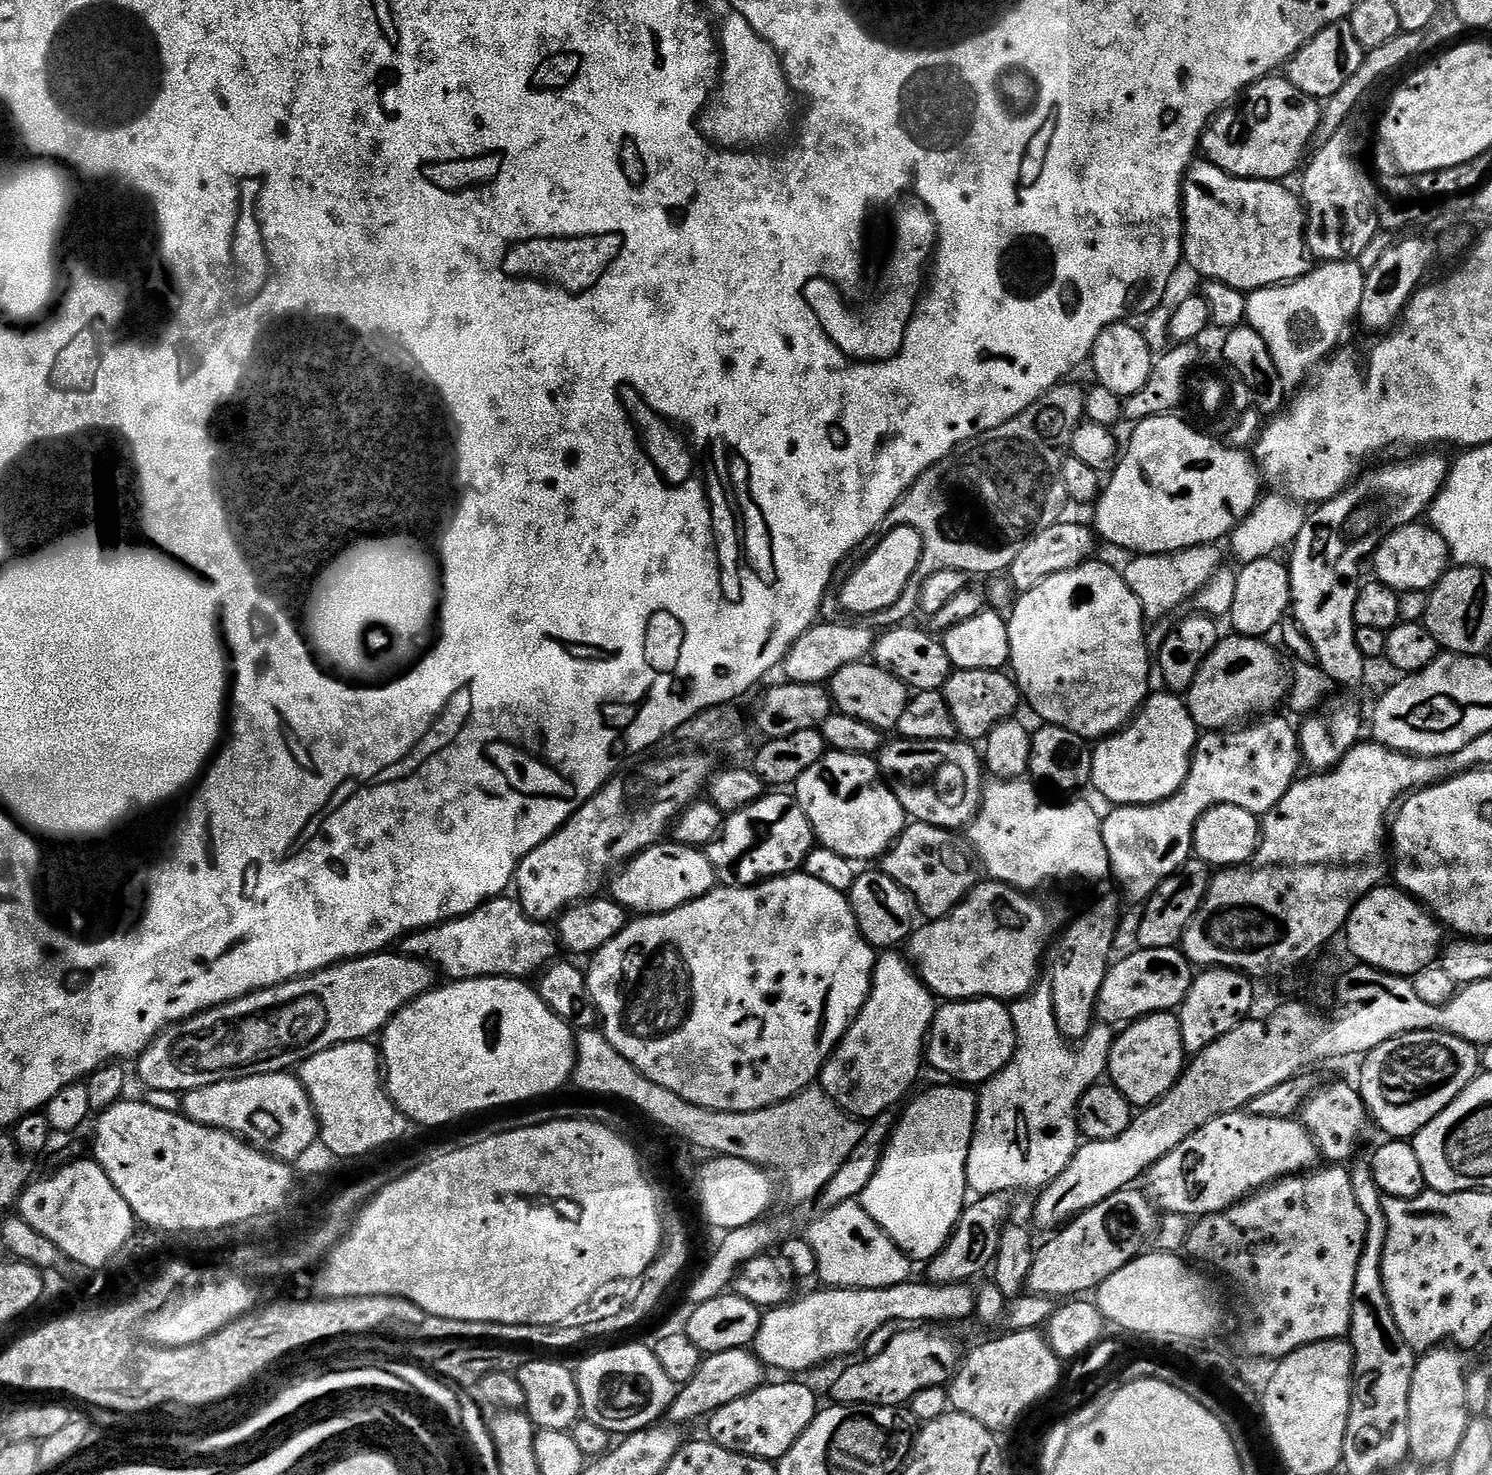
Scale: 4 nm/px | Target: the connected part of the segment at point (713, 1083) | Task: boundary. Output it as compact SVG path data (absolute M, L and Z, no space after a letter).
M802 870L751 886L731 887L717 886L702 898L669 912L629 919L628 925L617 936L610 938L606 946L594 953L586 975L602 1025L602 1035L608 1039L610 1046L614 1046L614 1050L618 1050L618 1054L622 1054L622 1058L626 1058L626 1062L650 1078L650 1082L678 1094L686 1102L701 1104L711 1112L753 1112L789 1100L817 1083L824 1064L840 1045L872 992L872 972L876 969L877 953L860 933L851 899L845 893L818 882L818 878L810 878Z

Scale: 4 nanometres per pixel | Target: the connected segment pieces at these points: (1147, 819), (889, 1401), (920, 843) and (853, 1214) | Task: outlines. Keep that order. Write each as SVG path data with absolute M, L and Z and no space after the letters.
M1280 714L1257 719L1239 730L1205 731L1197 739L1196 748L1192 752L1186 782L1182 782L1182 786L1173 796L1157 804L1122 804L1113 807L1110 816L1102 822L1102 838L1110 854L1111 875L1116 876L1117 882L1120 883L1125 896L1123 899L1147 901L1148 897L1155 894L1163 880L1176 875L1193 859L1194 830L1198 826L1198 818L1202 818L1206 810L1229 804L1242 806L1242 810L1250 810L1257 818L1262 818L1267 812L1274 810L1278 802L1282 802L1290 786L1296 783L1301 775L1300 768L1302 769L1302 757L1297 729L1294 724L1292 728L1291 722L1283 720Z
M912 1326L897 1331L896 1336L882 1350L882 1354L861 1359L861 1364L852 1364L832 1384L832 1404L880 1404L884 1408L899 1408L907 1405L913 1398L927 1388L944 1388L956 1374L962 1363L962 1352L956 1349L952 1340L939 1336L936 1332L927 1332L927 1327Z
M909 823L884 853L882 863L885 874L911 894L919 915L928 922L953 912L978 883L978 860L969 841L955 831L929 824Z
M855 1199L825 1209L809 1224L804 1238L814 1250L817 1277L827 1287L884 1289L907 1283L914 1268L907 1255Z

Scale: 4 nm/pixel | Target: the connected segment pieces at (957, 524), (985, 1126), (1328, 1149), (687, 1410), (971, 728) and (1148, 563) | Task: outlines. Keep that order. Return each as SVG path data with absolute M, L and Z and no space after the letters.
M1072 382L1057 384L1045 396L1022 410L1022 414L1010 418L994 430L959 444L951 454L930 466L908 487L907 494L894 506L894 510L890 510L887 523L913 527L924 543L927 560L914 570L905 592L892 606L870 615L871 629L887 630L911 621L911 616L920 612L922 586L926 578L932 576L933 570L958 570L969 577L987 578L1007 573L1022 546L1026 546L1026 542L1030 542L1030 538L1034 538L1041 528L1061 519L1060 511L1064 504L1069 503L1066 482L1062 482L1062 462L1072 447L1074 430L1085 419L1085 389L1068 383Z
M1044 982L1037 983L1028 995L1011 1001L1010 1007L1016 1031L1016 1053L997 1076L984 1081L978 1092L976 1133L968 1151L966 1166L968 1187L977 1197L992 1196L995 1192L1016 1194L1019 1188L1035 1193L1047 1188L1064 1173L1066 1166L1076 1156L1078 1141L1082 1136L1076 1108L1086 1090L1101 1083L1107 1073L1114 1039L1111 1027L1093 1026L1086 1038L1082 1038L1075 1046L1065 1040L1054 1018L1052 989Z
M1332 1084L1329 1088L1321 1087L1313 1092L1304 1103L1302 1109L1302 1123L1307 1132L1314 1138L1316 1149L1329 1165L1344 1166L1349 1162L1352 1151L1374 1132L1372 1117L1368 1115L1368 1108L1359 1091L1348 1084Z
M735 1348L721 1352L707 1353L698 1366L698 1374L690 1378L690 1382L679 1385L674 1402L668 1407L666 1416L673 1425L685 1426L691 1420L703 1421L705 1417L717 1412L729 1402L738 1402L746 1394L764 1387L766 1383L766 1366L755 1351L748 1348Z
M956 670L943 686L944 701L950 706L957 733L965 741L983 742L990 730L1004 720L1017 715L1016 707L1021 707L1022 697L1015 679L1004 670Z
M1203 544L1153 556L1133 555L1129 559L1132 561L1122 568L1122 575L1130 590L1134 590L1134 594L1139 598L1145 617L1149 621L1160 622L1163 616L1170 615L1187 600L1189 603L1196 593L1202 590L1202 586L1206 586L1206 582L1210 582L1210 578L1214 578L1214 574L1220 571L1222 561L1218 549L1216 544Z

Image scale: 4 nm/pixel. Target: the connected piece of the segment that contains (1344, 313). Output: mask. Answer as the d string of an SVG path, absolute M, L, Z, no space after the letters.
M1359 259L1329 260L1313 267L1302 278L1247 293L1247 327L1254 329L1258 338L1262 338L1270 358L1274 358L1274 370L1278 370L1278 378L1282 378L1285 389L1296 390L1307 384L1316 369L1341 347L1340 339L1343 338L1344 331L1351 326L1352 320L1354 324L1359 317L1366 271L1365 265L1360 263Z

